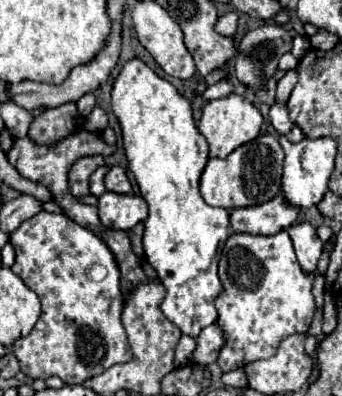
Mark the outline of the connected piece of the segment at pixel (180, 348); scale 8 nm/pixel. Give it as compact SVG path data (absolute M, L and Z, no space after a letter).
M182 336L176 346L176 358L174 366L188 366L192 364L192 352L196 348L196 340L192 336Z

